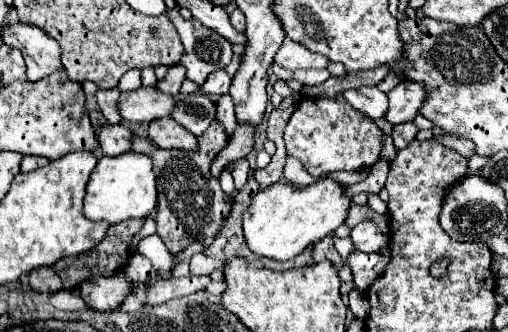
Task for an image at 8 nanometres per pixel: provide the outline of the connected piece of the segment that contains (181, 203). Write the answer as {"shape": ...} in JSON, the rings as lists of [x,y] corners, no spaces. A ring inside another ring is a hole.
{"shape":[[[215,119],[209,129],[197,137],[199,147],[195,151],[183,151],[183,149],[159,149],[157,145],[151,145],[147,139],[133,137],[133,151],[149,155],[153,159],[153,171],[157,179],[157,235],[163,239],[171,255],[177,255],[183,251],[189,243],[195,241],[191,235],[193,227],[211,227],[211,219],[205,219],[205,215],[195,215],[197,211],[231,211],[231,199],[223,193],[219,181],[211,175],[209,165],[215,159],[215,155],[227,147],[229,135],[225,133],[223,125]]]}

